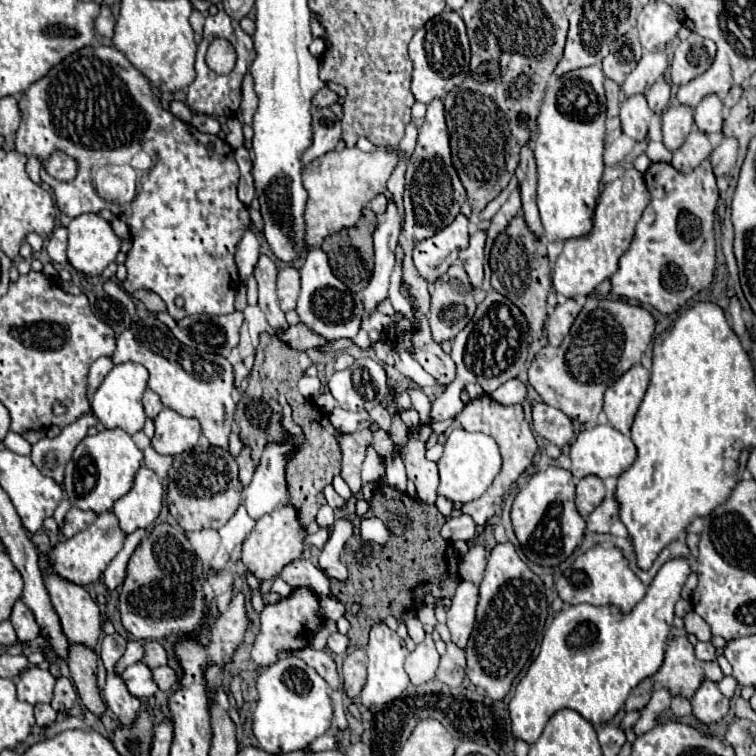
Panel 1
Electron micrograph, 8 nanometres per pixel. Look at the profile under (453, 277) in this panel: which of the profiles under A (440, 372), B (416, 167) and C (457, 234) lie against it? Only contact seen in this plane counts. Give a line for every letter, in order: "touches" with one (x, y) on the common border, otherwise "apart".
A: touches (430, 330)
B: touches (429, 304)
C: touches (445, 272)

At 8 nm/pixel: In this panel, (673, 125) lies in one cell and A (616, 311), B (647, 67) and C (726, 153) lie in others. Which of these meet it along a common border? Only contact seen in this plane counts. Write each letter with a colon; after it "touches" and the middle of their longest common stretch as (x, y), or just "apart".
A: apart
B: apart
C: apart

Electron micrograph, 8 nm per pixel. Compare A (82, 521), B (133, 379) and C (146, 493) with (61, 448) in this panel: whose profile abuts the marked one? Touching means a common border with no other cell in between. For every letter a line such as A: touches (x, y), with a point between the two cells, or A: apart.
A: apart
B: touches (94, 414)
C: apart

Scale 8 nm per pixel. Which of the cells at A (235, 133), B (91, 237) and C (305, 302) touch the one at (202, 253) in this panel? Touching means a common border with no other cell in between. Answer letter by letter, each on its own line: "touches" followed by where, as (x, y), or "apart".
A: touches (228, 144)
B: touches (84, 213)
C: apart

